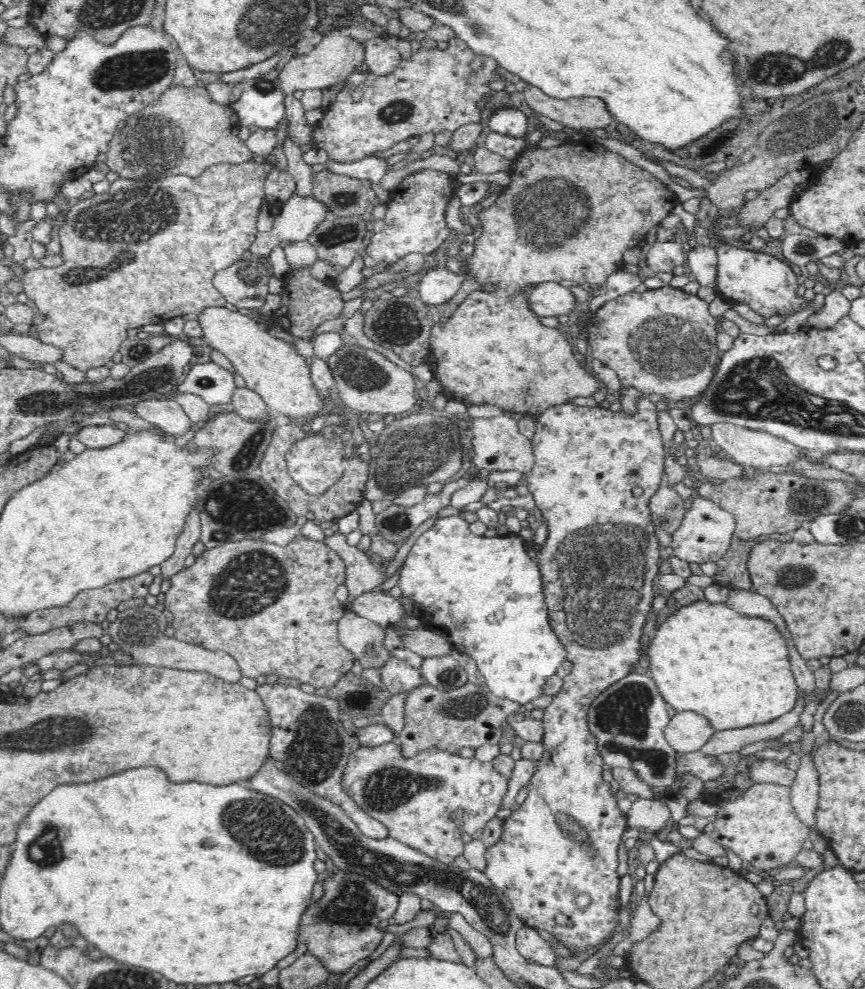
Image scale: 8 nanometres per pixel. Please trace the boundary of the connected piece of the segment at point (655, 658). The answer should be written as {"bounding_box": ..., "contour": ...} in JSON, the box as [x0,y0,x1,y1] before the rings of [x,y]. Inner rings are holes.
{"bounding_box":[644,599,798,729],"contour":[[[706,599],[698,600],[698,602],[690,602],[686,606],[672,603],[668,610],[664,611],[664,616],[660,618],[660,622],[656,624],[654,636],[644,646],[644,654],[648,658],[648,662],[646,663],[649,670],[648,674],[655,682],[657,691],[664,699],[664,702],[671,708],[674,708],[674,710],[694,711],[706,717],[714,729],[740,728],[769,721],[776,718],[779,714],[784,714],[787,710],[790,710],[794,706],[797,697],[798,686],[790,670],[787,648],[785,647],[785,642],[782,641],[782,637],[776,633],[776,629],[770,625],[770,622],[760,618],[740,615],[733,608],[730,608],[728,604],[712,603]]]}

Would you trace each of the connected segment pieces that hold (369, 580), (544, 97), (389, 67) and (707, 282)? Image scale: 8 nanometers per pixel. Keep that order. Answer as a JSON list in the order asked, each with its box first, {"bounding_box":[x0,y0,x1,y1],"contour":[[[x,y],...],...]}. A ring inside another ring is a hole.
[{"bounding_box":[325,528,389,599],"contour":[[[331,528],[326,534],[325,544],[334,550],[344,562],[344,584],[349,592],[349,599],[361,592],[381,588],[389,576],[378,569],[367,558],[367,554],[350,546],[342,532]]]},{"bounding_box":[522,84,613,130],"contour":[[[526,84],[522,90],[532,110],[574,130],[605,129],[613,122],[606,101],[600,97],[554,98],[532,84]]]},{"bounding_box":[363,35,402,75],"contour":[[[381,35],[365,40],[363,46],[366,65],[373,75],[391,75],[402,61],[395,44]]]},{"bounding_box":[686,244,717,289],"contour":[[[696,244],[688,248],[686,256],[686,264],[696,277],[696,282],[702,287],[714,289],[717,261],[714,244]]]}]

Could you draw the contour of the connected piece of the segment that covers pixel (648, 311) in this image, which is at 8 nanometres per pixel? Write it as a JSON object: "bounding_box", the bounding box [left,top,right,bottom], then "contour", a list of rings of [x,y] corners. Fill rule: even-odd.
{"bounding_box":[587,288,720,404],"contour":[[[654,288],[644,292],[627,292],[608,300],[592,315],[587,324],[587,346],[594,357],[602,360],[620,377],[622,382],[637,385],[643,395],[662,395],[670,403],[683,404],[700,396],[708,386],[714,366],[718,362],[720,350],[717,346],[720,318],[710,313],[710,304],[694,294],[688,294],[680,288]]]}

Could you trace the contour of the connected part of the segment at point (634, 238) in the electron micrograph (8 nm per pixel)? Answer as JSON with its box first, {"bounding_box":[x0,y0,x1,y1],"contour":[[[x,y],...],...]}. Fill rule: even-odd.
{"bounding_box":[427,136,677,414],"contour":[[[578,136],[575,142],[568,142],[568,144],[560,144],[554,148],[538,148],[535,144],[534,148],[523,149],[517,157],[512,159],[512,170],[510,174],[510,184],[506,187],[501,187],[502,192],[498,192],[496,201],[492,202],[490,206],[482,204],[480,209],[475,213],[474,224],[479,225],[478,236],[474,240],[474,250],[470,256],[460,258],[461,264],[464,266],[464,275],[472,278],[478,283],[478,290],[472,290],[466,294],[466,298],[456,306],[456,310],[448,316],[444,321],[436,321],[429,328],[429,342],[431,351],[427,359],[427,363],[431,367],[433,376],[435,376],[442,385],[442,390],[448,390],[450,394],[454,394],[458,400],[464,401],[466,404],[494,404],[504,412],[510,411],[512,413],[521,414],[538,414],[545,408],[553,404],[560,404],[563,402],[572,402],[572,398],[577,397],[592,397],[596,390],[602,389],[602,385],[596,378],[591,375],[590,371],[586,371],[582,364],[576,360],[577,355],[574,356],[572,352],[572,341],[566,330],[560,327],[550,328],[540,323],[538,315],[534,314],[534,309],[530,308],[528,295],[538,286],[538,284],[548,281],[574,281],[578,285],[584,285],[592,289],[596,286],[603,287],[605,283],[605,276],[608,273],[614,272],[618,266],[621,266],[622,256],[626,250],[635,246],[646,246],[652,236],[652,229],[656,224],[666,218],[671,211],[674,211],[677,203],[669,187],[666,187],[662,181],[656,176],[653,176],[642,166],[634,164],[632,160],[620,156],[618,152],[604,148],[602,144],[596,142],[587,142],[582,136]]]}

